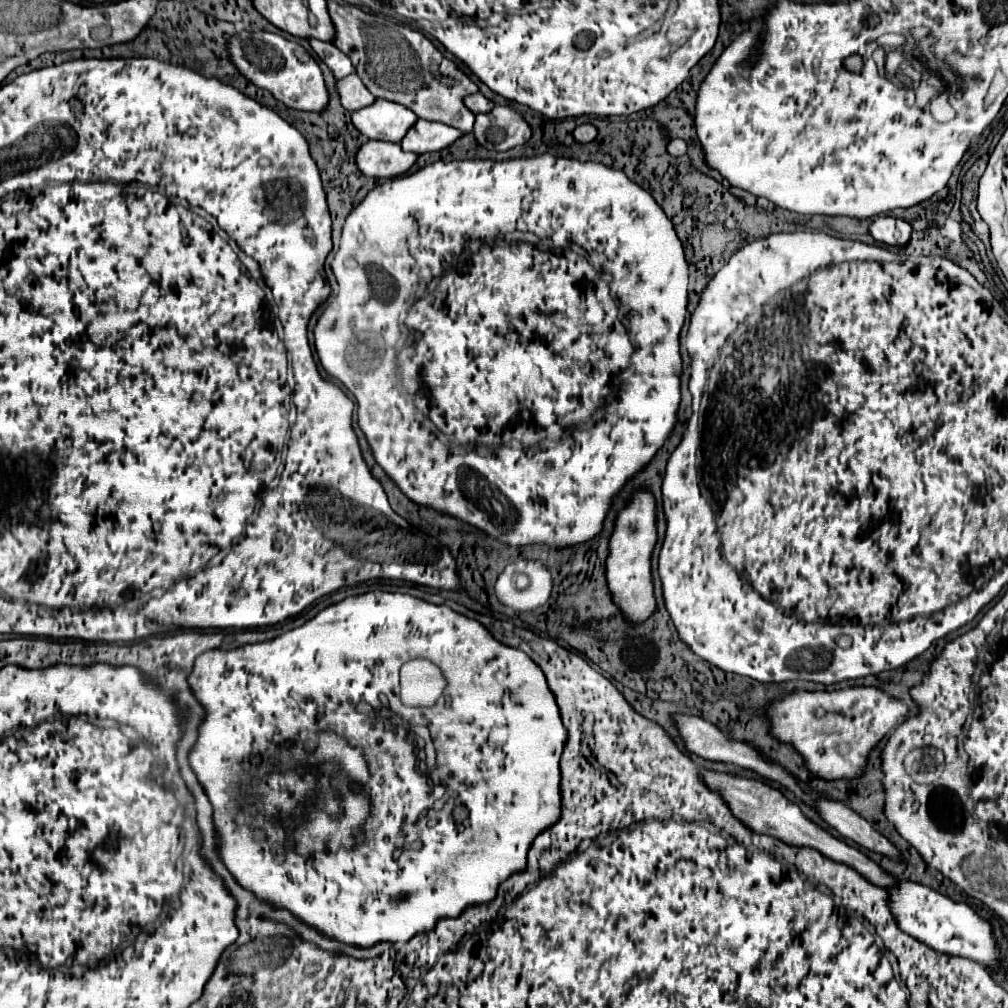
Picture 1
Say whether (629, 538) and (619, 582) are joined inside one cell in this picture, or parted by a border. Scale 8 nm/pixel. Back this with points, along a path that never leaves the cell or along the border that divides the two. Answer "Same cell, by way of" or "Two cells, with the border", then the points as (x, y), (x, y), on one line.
Same cell, by way of (625, 560)

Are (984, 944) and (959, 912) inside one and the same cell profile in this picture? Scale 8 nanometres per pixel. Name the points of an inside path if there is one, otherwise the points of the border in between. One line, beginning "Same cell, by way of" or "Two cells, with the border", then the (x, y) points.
Same cell, by way of (970, 928)

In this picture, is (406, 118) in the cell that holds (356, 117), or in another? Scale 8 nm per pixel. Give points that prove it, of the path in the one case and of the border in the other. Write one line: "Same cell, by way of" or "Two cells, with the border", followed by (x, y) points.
Same cell, by way of (381, 116)

